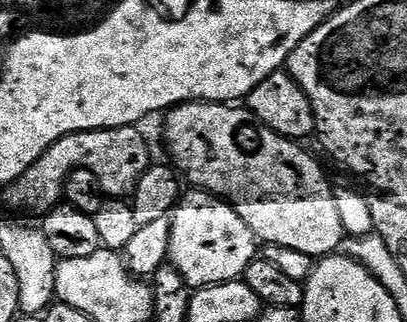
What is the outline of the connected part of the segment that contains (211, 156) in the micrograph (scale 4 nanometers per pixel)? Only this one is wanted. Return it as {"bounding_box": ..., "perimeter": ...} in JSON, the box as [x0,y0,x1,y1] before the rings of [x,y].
{"bounding_box":[164,103,346,257],"perimeter":[[[179,103],[169,108],[164,119],[172,166],[189,178],[194,188],[209,191],[233,206],[262,244],[283,245],[314,257],[338,250],[346,233],[339,221],[334,188],[300,142],[267,129],[241,105]]]}

